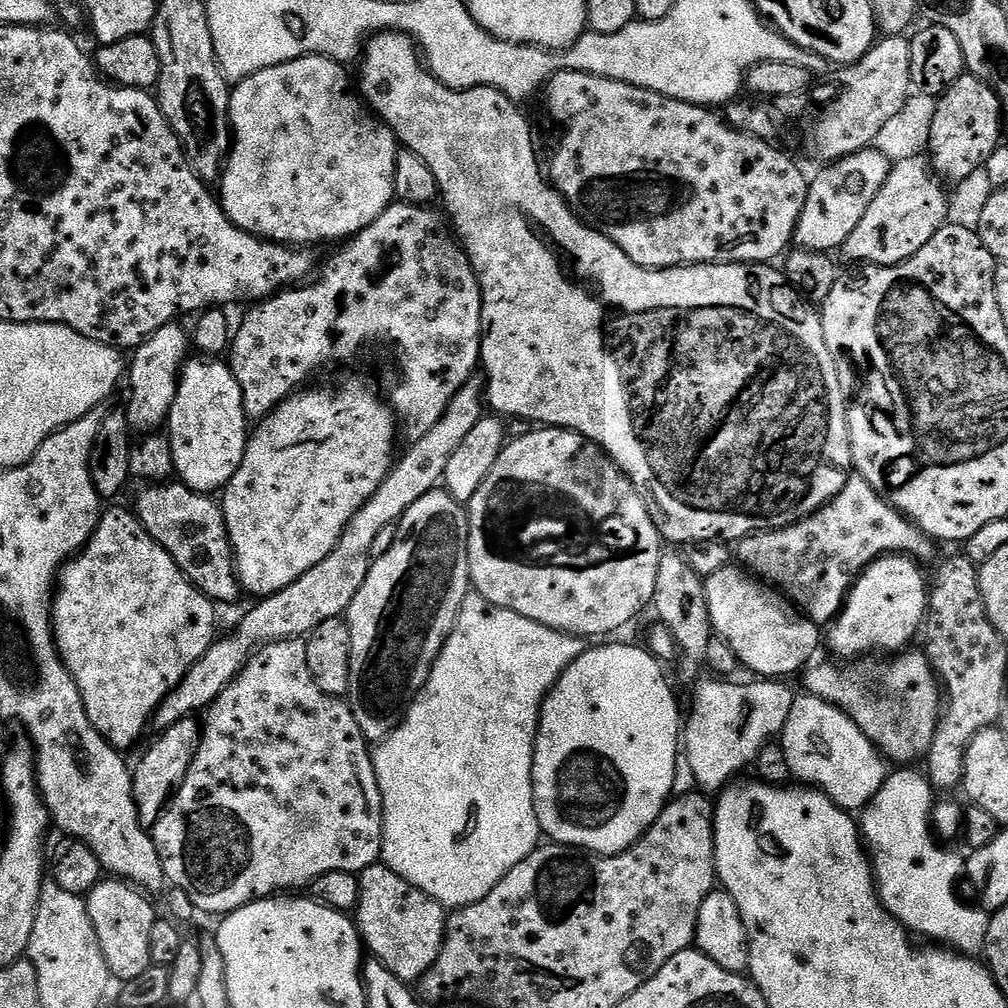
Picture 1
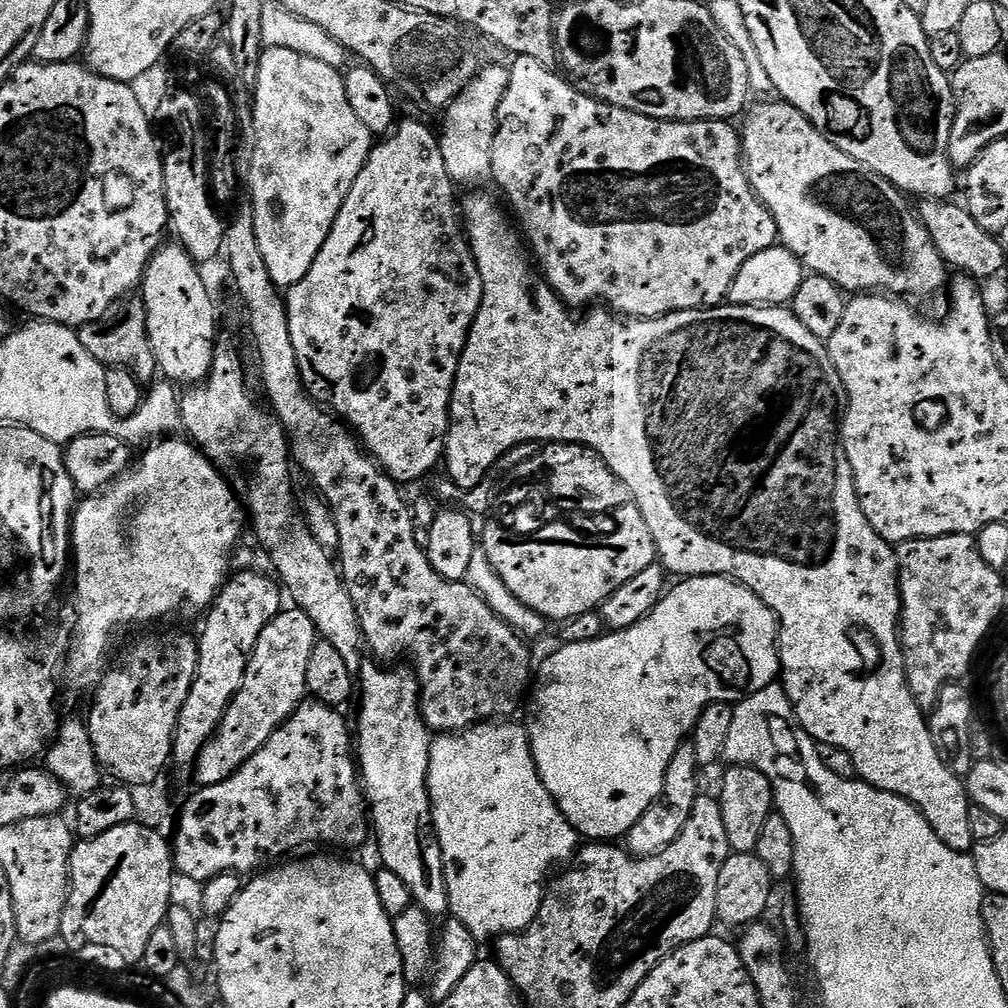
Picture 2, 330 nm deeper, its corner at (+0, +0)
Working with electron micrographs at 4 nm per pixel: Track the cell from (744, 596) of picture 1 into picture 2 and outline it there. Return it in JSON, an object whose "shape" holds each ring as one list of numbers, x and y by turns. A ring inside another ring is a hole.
{"shape":[[693,576,679,581,677,588,669,587,664,597,634,626,630,626,621,632,609,631,599,636,597,640,590,642,578,642,577,644,564,644,560,646,553,656,544,660,544,665,539,665,534,676,534,692,536,697,532,700,532,717,526,723,528,741,532,747,532,757,536,763,538,774,550,790,554,802,560,808,560,812,574,826,581,837,592,842,612,842,615,836,627,837,628,831,646,814,646,810,660,797,660,791,666,778,666,766,670,766,670,758,678,750,680,744,685,743,686,738,691,737,692,727,698,722,702,710,711,704,721,702,739,702,748,696,758,694,766,686,770,686,777,679,780,671,780,649,778,647,778,621,771,612,749,588,727,576]]}

